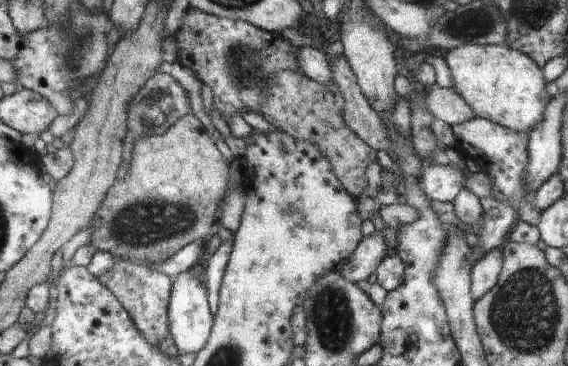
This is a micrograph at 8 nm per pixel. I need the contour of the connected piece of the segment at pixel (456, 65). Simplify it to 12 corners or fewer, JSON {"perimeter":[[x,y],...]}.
{"perimeter":[[503,45],[442,53],[477,117],[530,133],[550,96],[542,67]]}

